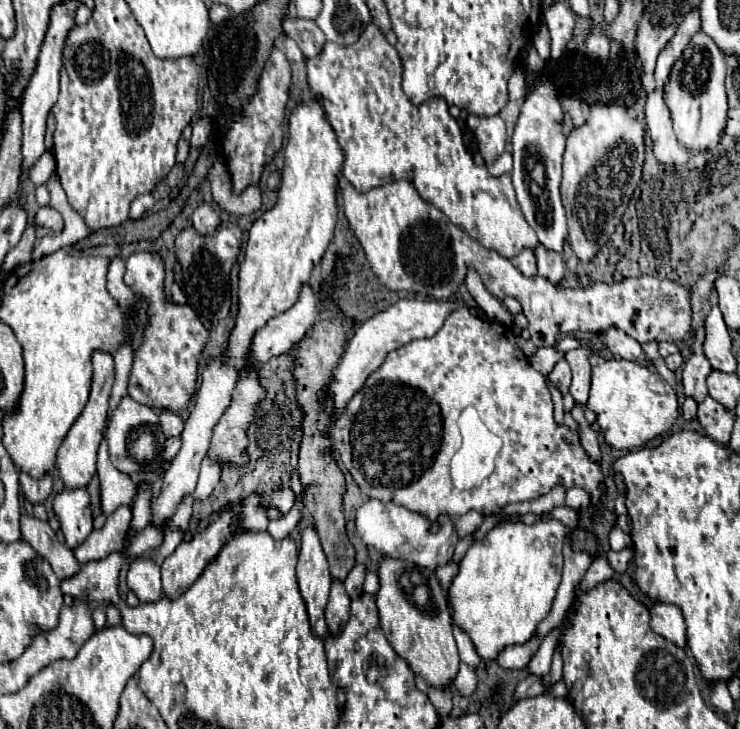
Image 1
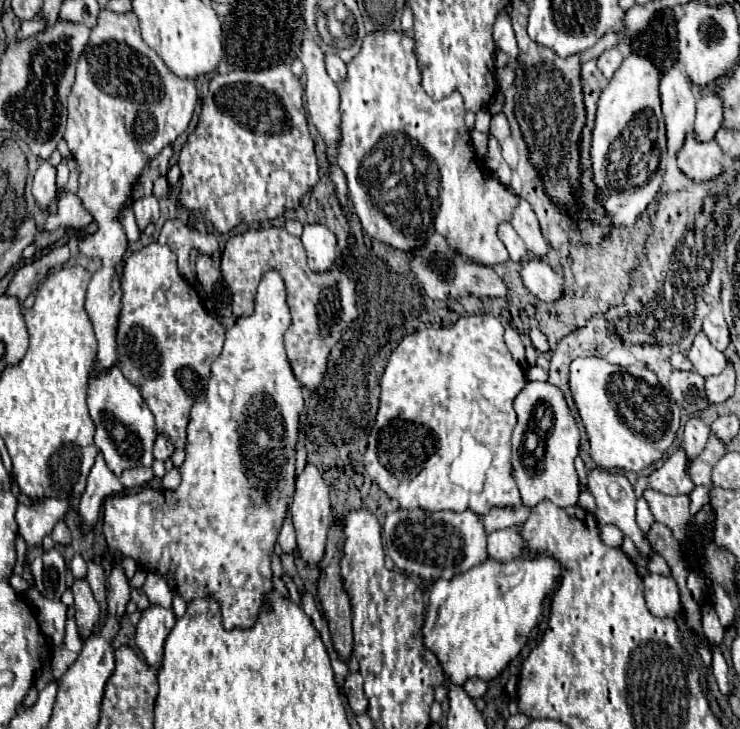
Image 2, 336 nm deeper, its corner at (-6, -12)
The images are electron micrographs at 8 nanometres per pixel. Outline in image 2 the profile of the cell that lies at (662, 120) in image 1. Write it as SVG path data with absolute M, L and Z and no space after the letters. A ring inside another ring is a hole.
M688 134L678 150L678 168L694 182L708 182L720 174L722 150L716 140L702 142L696 134Z

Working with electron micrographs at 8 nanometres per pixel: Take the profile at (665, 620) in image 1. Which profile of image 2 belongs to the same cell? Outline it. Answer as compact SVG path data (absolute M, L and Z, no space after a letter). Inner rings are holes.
M658 574L644 576L646 588L646 604L648 610L658 618L676 618L680 614L680 596L676 582L672 578L664 578Z

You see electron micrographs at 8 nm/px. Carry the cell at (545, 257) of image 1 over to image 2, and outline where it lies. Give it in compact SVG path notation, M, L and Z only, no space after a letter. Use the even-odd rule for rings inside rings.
M524 198L516 206L516 212L512 216L512 226L536 258L544 258L550 252L550 244L548 244L548 240L544 238L544 234L540 230L538 218L536 218L534 210L530 208L530 204Z

